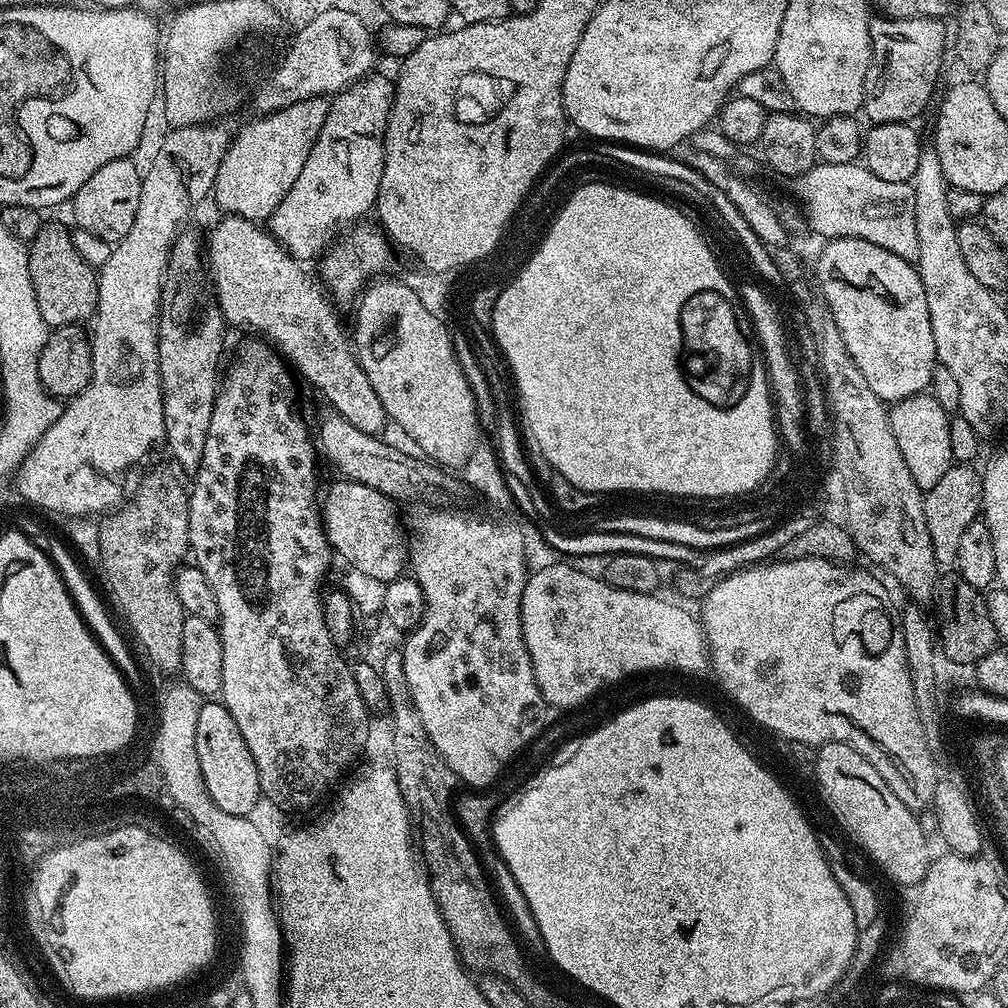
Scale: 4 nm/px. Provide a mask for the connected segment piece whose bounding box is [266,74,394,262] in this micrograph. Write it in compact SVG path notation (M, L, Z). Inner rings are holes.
M369 74L358 83L331 97L326 122L310 150L302 174L298 174L286 198L278 202L274 214L266 221L267 231L271 233L273 239L300 262L312 260L316 255L317 259L333 243L332 235L339 228L363 219L362 216L366 212L371 213L376 207L376 195L380 189L384 169L384 135L388 125L388 115L392 109L394 91L391 79L387 80L384 76L376 75Z

